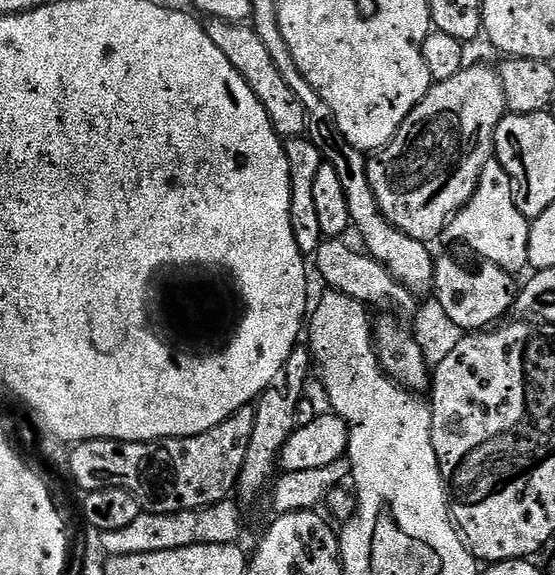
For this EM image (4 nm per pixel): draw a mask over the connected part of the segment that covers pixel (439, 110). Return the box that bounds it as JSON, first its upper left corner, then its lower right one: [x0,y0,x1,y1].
[368,65,507,245]

